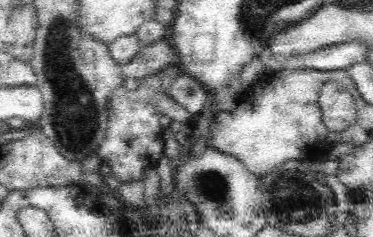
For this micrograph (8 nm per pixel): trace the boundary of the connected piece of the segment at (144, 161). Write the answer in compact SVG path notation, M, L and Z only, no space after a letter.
M173 67L168 74L150 74L140 79L136 89L128 90L120 86L110 94L107 105L109 124L105 138L96 153L102 162L110 164L111 175L121 183L144 178L146 168L156 167L158 160L163 156L163 127L158 121L162 114L154 109L154 95L162 91L168 93L178 73L178 67Z

